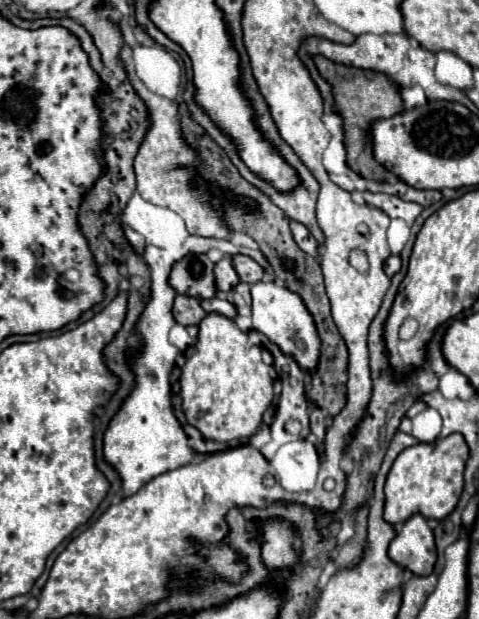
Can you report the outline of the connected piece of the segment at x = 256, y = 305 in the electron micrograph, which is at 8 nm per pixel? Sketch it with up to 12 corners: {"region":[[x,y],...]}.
{"region":[[251,285],[253,329],[303,371],[319,365],[321,339],[303,299]]}

